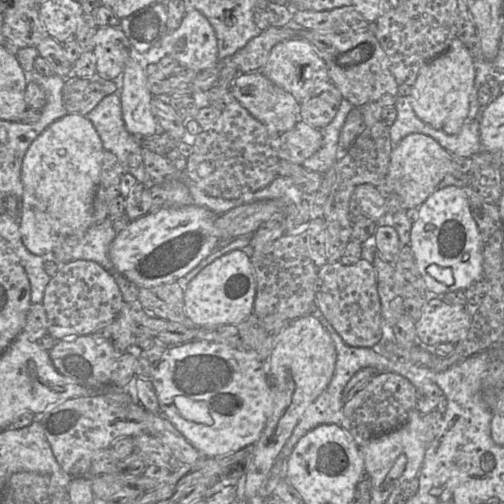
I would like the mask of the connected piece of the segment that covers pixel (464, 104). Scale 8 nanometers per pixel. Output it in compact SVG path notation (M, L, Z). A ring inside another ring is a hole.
M455 37L448 48L427 62L418 72L409 95L417 117L432 128L453 135L467 120L470 94L475 81L475 59L465 44Z

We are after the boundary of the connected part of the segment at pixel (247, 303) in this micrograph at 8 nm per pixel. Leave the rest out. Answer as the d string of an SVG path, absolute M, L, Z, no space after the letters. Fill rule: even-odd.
M233 250L204 267L184 287L184 311L197 328L237 325L253 313L257 282L248 250Z

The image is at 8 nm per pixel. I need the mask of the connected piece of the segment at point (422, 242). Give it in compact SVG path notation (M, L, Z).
M455 185L437 188L417 209L418 218L412 222L409 245L425 288L438 297L451 291L466 290L483 273L482 239L471 214L467 192Z

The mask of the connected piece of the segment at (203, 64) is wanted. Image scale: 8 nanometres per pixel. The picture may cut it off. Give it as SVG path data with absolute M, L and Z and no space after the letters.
M189 8L180 26L172 32L166 32L150 50L140 57L146 64L158 63L164 56L170 56L182 66L197 72L212 68L219 63L218 43L215 31L200 11L195 8Z

